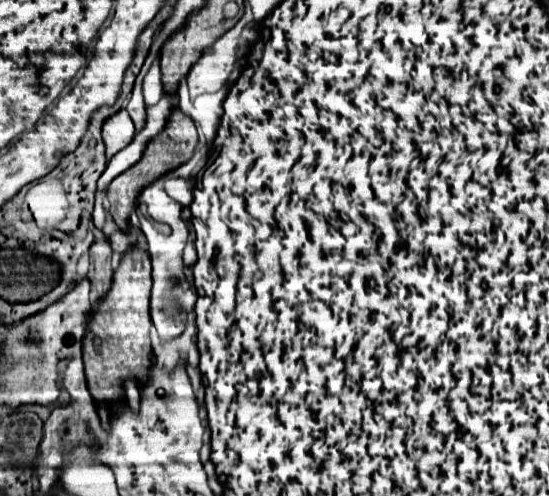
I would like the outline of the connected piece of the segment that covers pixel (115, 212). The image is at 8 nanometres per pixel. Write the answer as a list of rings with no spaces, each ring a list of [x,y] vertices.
[[[172,108],[172,114],[170,118],[166,120],[166,126],[162,128],[162,132],[152,138],[146,148],[144,148],[144,154],[142,158],[130,166],[126,172],[122,172],[118,178],[114,178],[108,186],[108,200],[110,200],[110,216],[114,218],[114,222],[120,226],[120,228],[126,228],[128,224],[128,216],[130,216],[130,210],[136,202],[136,196],[140,194],[140,190],[144,186],[148,186],[152,182],[152,178],[156,180],[160,174],[180,166],[182,162],[186,162],[192,152],[194,152],[194,146],[196,146],[196,140],[198,140],[198,134],[196,134],[196,126],[192,122],[190,116],[186,116],[180,108]]]

